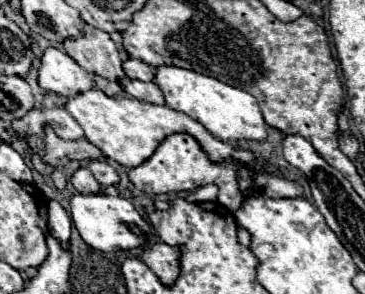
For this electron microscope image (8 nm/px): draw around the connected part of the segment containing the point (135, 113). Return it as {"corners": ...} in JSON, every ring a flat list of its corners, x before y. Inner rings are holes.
{"corners":[[90,89,84,93,78,93,74,97,68,97,64,109,82,125,84,137,94,143,108,159,124,165,124,167,138,167,144,163,156,147,162,143,164,137,172,133,190,133,198,139,202,149,208,153,210,161,230,161,236,159,238,163,252,169,254,155,242,149,234,149,228,143,222,143,220,139,212,137,204,125,194,121,192,117,170,109,168,105,152,105,146,101,138,101,134,97,108,97,100,89]]}

